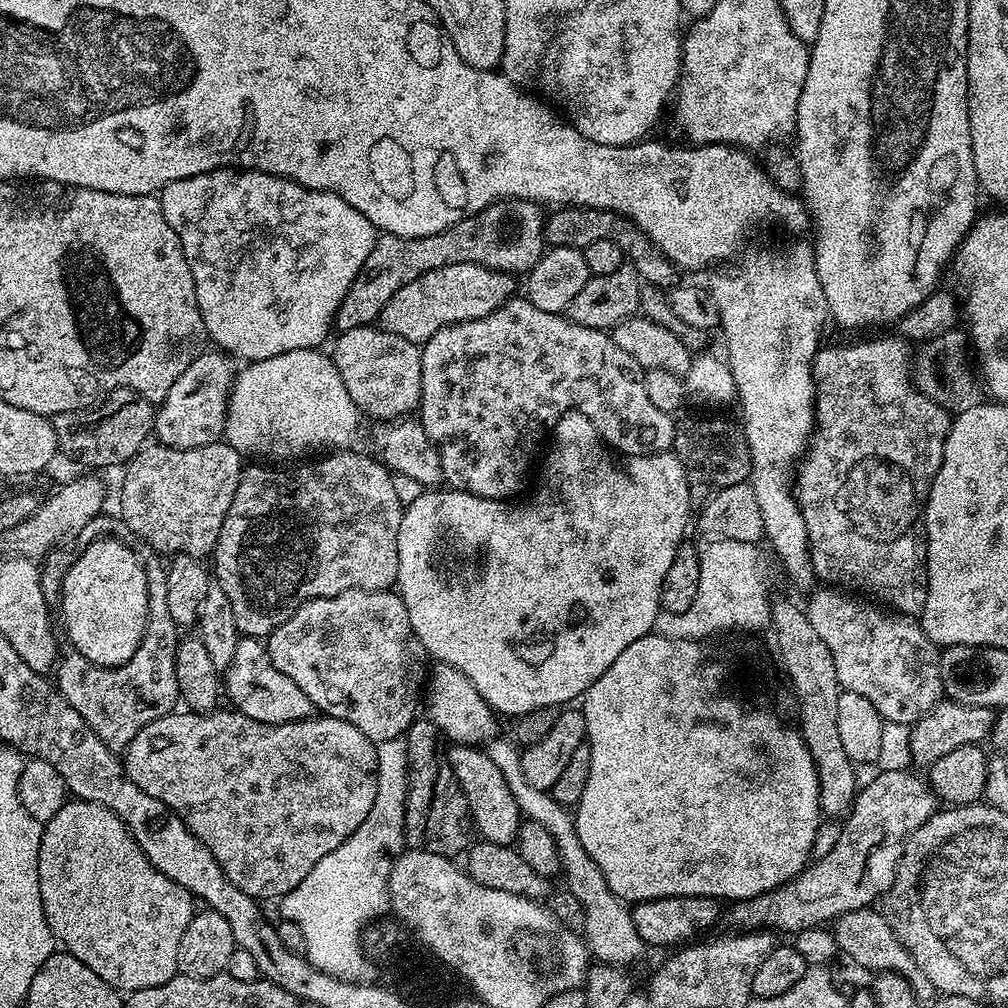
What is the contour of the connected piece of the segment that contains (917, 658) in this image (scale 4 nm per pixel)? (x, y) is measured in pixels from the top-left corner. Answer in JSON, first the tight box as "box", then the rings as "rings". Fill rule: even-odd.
{"box":[806,586,944,726],"rings":[[[832,586],[817,587],[812,594],[808,604],[806,603],[808,621],[810,626],[814,626],[818,638],[826,642],[830,658],[834,658],[834,670],[838,670],[841,689],[854,691],[855,694],[862,694],[868,698],[884,722],[907,726],[921,720],[941,700],[944,696],[944,687],[940,677],[940,652],[913,617],[884,606],[877,606],[859,595],[849,594]]]}

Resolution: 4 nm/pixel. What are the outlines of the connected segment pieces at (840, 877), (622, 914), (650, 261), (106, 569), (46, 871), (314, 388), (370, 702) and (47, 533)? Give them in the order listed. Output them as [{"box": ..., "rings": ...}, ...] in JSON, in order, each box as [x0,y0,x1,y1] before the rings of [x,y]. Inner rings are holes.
[{"box":[731,770,938,934],"rings":[[[912,770],[877,771],[875,775],[865,788],[863,785],[857,791],[846,819],[840,824],[834,850],[773,892],[735,901],[731,905],[732,924],[736,927],[733,929],[800,934],[835,922],[842,914],[850,914],[850,910],[875,905],[890,890],[896,881],[896,867],[904,853],[904,844],[918,826],[936,813],[938,801],[927,779],[919,780]]]},{"box":[486,738,646,966],"rings":[[[495,738],[486,744],[486,751],[490,762],[502,770],[502,776],[506,778],[506,786],[510,786],[510,792],[514,794],[514,800],[518,802],[521,813],[527,819],[538,822],[538,826],[546,826],[550,830],[550,838],[556,843],[556,853],[560,855],[562,880],[565,880],[566,890],[582,902],[582,910],[586,910],[586,926],[582,933],[588,951],[601,964],[615,964],[617,966],[629,966],[646,952],[646,946],[642,938],[638,938],[638,930],[634,930],[632,913],[625,901],[619,900],[610,890],[602,870],[586,854],[582,842],[578,839],[578,830],[573,813],[565,805],[559,804],[552,796],[551,791],[543,792],[526,782],[526,774],[522,774],[522,762],[520,761],[521,749],[511,739],[502,740]]]},{"box":[544,206,678,290],"rings":[[[560,206],[547,213],[544,222],[545,245],[553,248],[578,248],[583,250],[590,242],[614,242],[618,250],[622,250],[625,261],[632,265],[645,285],[668,290],[677,283],[678,269],[675,264],[658,250],[654,242],[640,229],[629,216],[623,216],[601,208],[578,208]]]},{"box":[62,538,151,667],"rings":[[[115,538],[96,539],[80,553],[62,580],[65,637],[95,665],[120,667],[137,652],[148,625],[151,600],[143,561]]]},{"box":[38,799,194,993],"rings":[[[69,799],[47,823],[38,850],[38,886],[46,922],[59,947],[90,966],[102,982],[121,993],[162,986],[177,975],[178,942],[194,915],[194,897],[149,862],[128,828],[106,806]]]},{"box":[223,348,362,462],"rings":[[[314,348],[290,350],[286,354],[274,354],[274,358],[245,363],[241,367],[244,369],[235,373],[232,393],[228,396],[228,417],[224,423],[223,439],[234,446],[241,457],[257,456],[260,462],[288,462],[291,456],[344,450],[351,445],[348,443],[360,428],[362,413],[354,398],[350,398],[350,390],[346,390],[346,382],[342,382],[342,374],[338,374],[331,355],[324,353],[323,356],[322,353]]]},{"box":[266,588,426,744],"rings":[[[355,588],[346,590],[337,596],[307,600],[302,606],[298,606],[298,610],[294,610],[294,614],[289,620],[282,622],[282,626],[278,626],[267,636],[266,647],[270,654],[270,662],[274,662],[274,666],[278,666],[278,670],[282,670],[282,674],[286,674],[286,678],[290,678],[290,682],[295,682],[298,690],[302,690],[302,694],[306,694],[306,698],[310,698],[313,709],[317,713],[333,716],[342,722],[350,722],[350,726],[358,726],[358,730],[362,730],[362,734],[366,734],[366,738],[370,738],[376,744],[387,740],[401,739],[413,721],[417,719],[416,707],[421,707],[422,689],[426,684],[426,670],[424,672],[426,653],[422,642],[418,642],[418,638],[414,634],[414,626],[410,626],[410,614],[406,610],[404,599],[395,591],[367,592]]]},{"box":[7,475,105,558],"rings":[[[84,475],[88,476],[80,476],[77,480],[72,480],[69,484],[62,485],[45,504],[43,501],[37,507],[34,515],[26,518],[26,522],[14,526],[7,533],[8,544],[12,547],[9,549],[13,553],[29,558],[44,556],[55,544],[60,544],[63,540],[71,541],[91,519],[105,511],[104,484],[96,477],[99,475]]]}]

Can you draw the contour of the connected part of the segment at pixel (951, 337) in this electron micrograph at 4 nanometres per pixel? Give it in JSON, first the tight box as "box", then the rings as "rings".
{"box":[910,330,982,414],"rings":[[[953,330],[933,340],[923,341],[915,349],[910,375],[918,391],[926,394],[926,398],[938,402],[938,406],[950,414],[965,412],[982,402],[982,388],[973,369],[972,372],[968,369],[968,360],[970,364],[969,337],[965,333],[963,336],[960,330]]]}

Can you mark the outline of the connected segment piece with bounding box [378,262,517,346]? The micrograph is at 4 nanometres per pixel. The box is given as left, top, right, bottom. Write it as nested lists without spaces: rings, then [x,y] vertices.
[[[470,262],[442,266],[414,278],[414,282],[406,282],[406,286],[402,286],[402,290],[398,290],[394,298],[386,302],[380,311],[378,324],[390,334],[406,338],[406,342],[423,346],[448,324],[470,322],[474,318],[486,318],[486,314],[494,314],[498,306],[517,295],[516,280],[517,277],[511,272],[495,272]]]

